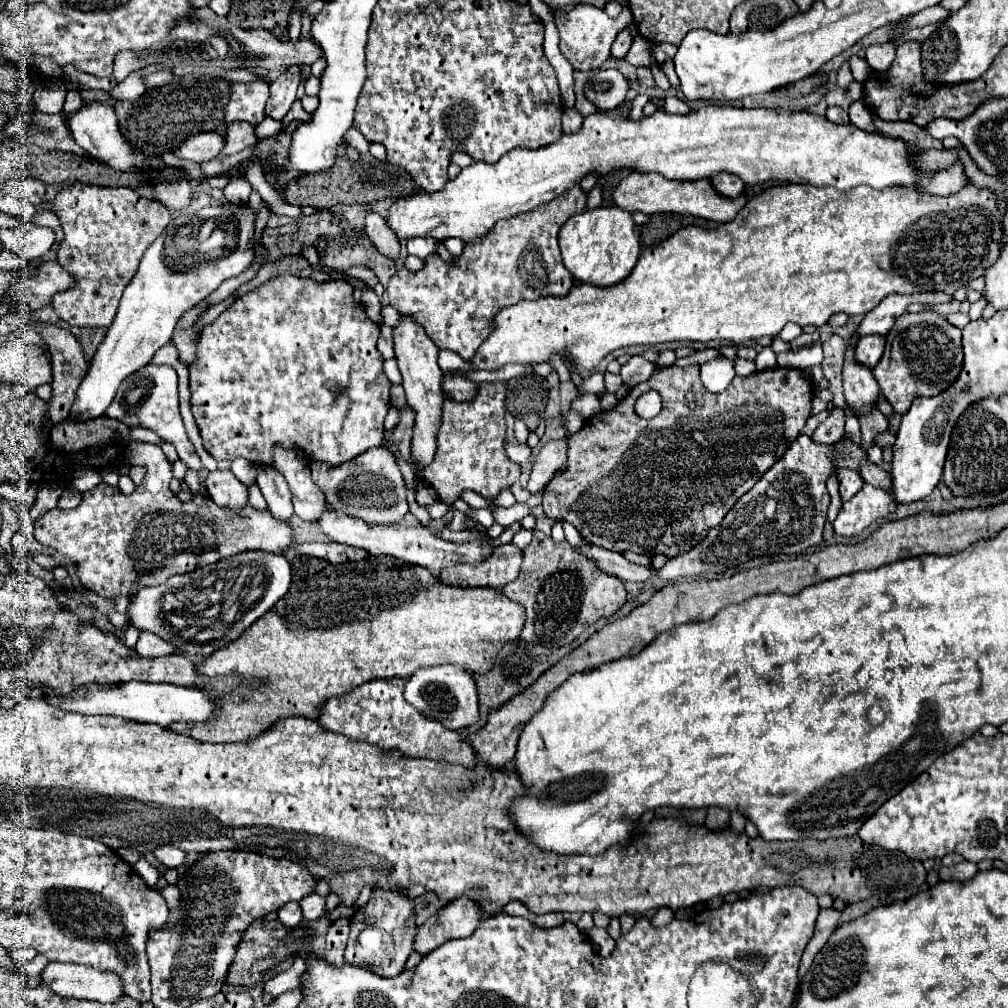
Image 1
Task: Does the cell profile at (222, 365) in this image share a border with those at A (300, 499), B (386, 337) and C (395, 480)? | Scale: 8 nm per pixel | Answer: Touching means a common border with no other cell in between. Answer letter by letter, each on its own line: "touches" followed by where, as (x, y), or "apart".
A: touches (288, 450)
B: touches (376, 344)
C: touches (345, 461)

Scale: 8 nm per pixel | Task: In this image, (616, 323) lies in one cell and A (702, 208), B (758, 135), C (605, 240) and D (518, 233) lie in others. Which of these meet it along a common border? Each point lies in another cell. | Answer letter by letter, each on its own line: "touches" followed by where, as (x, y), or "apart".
A: touches (736, 214)
B: touches (847, 189)
C: touches (615, 283)
D: touches (516, 303)

